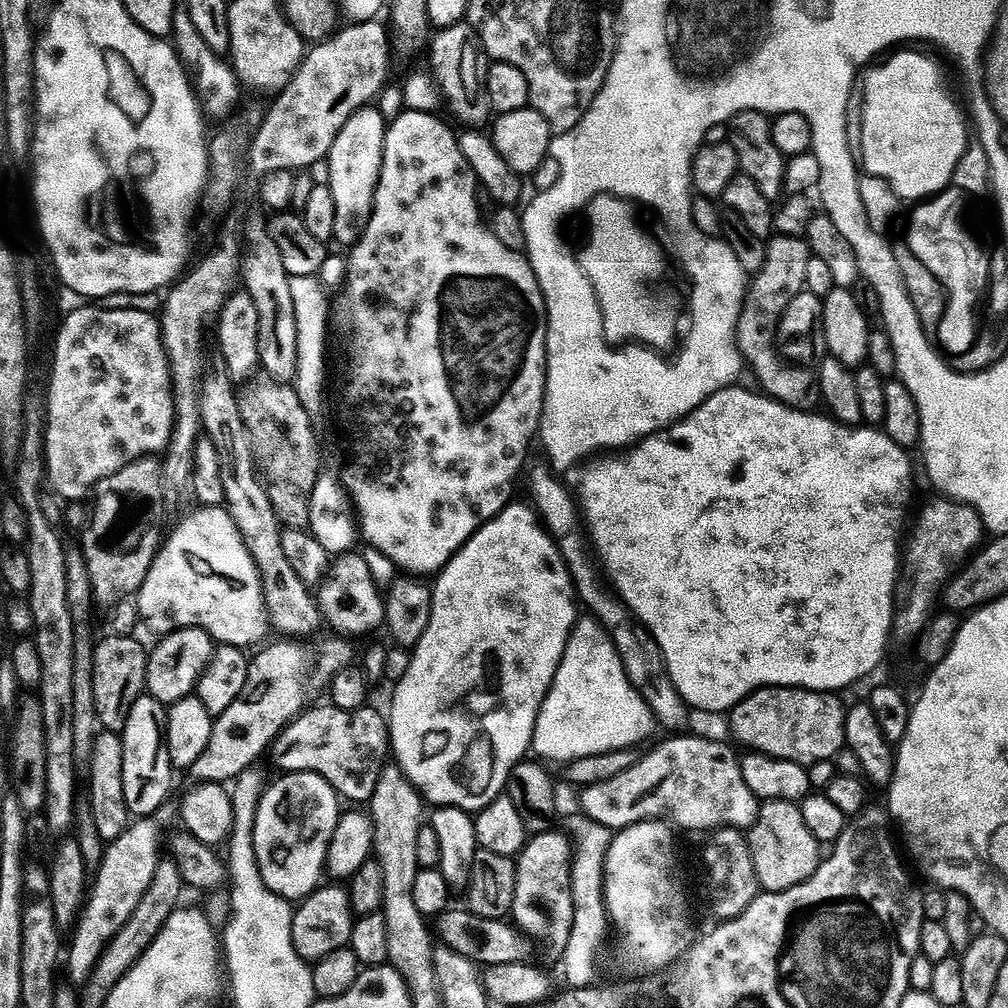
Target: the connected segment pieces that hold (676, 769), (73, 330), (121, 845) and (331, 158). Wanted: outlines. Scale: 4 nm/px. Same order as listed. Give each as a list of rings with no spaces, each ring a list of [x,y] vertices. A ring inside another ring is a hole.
[[[684,734],[669,735],[669,740],[654,745],[622,774],[614,774],[606,782],[583,785],[579,789],[579,811],[611,830],[661,818],[667,818],[677,829],[693,828],[696,832],[703,828],[751,828],[761,801],[742,779],[737,749],[708,736],[680,735]]]
[[[76,308],[60,324],[56,332],[56,345],[52,348],[52,373],[48,376],[48,418],[43,425],[44,467],[46,480],[51,491],[65,501],[79,500],[93,491],[93,485],[107,475],[114,474],[128,463],[140,457],[151,457],[163,453],[168,447],[175,418],[175,406],[172,401],[172,375],[168,369],[168,355],[164,352],[164,343],[160,337],[160,321],[151,312],[142,310],[114,310],[93,308]]]
[[[161,810],[153,812],[150,816],[133,819],[128,828],[118,834],[118,838],[107,841],[104,856],[100,863],[95,865],[96,877],[91,877],[90,887],[86,892],[86,903],[75,921],[76,933],[73,934],[72,941],[69,944],[67,941],[66,944],[69,976],[67,979],[73,985],[83,985],[88,979],[88,974],[98,962],[105,944],[114,938],[114,934],[118,934],[118,930],[122,930],[134,906],[142,902],[146,886],[152,884],[156,876],[156,864],[162,859],[162,837],[165,835],[164,827],[168,824],[166,813],[167,811]]]
[[[365,106],[350,114],[345,125],[338,130],[333,144],[326,155],[328,162],[328,177],[326,183],[330,194],[334,194],[334,230],[332,240],[335,243],[351,246],[358,242],[358,238],[366,230],[366,222],[370,222],[372,213],[372,203],[374,202],[374,190],[380,177],[380,167],[382,166],[382,154],[384,153],[384,133],[386,123],[382,114],[376,106]]]

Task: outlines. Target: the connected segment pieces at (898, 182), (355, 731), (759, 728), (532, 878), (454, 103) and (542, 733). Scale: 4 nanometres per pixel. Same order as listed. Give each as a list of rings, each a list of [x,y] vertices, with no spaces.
[[[903,48],[897,49],[896,51],[898,52],[888,57],[882,64],[867,67],[863,73],[862,84],[864,80],[864,108],[862,110],[862,122],[860,124],[860,150],[858,146],[858,154],[861,167],[865,173],[885,179],[890,186],[891,191],[893,191],[901,201],[906,202],[906,200],[912,200],[911,202],[916,202],[933,197],[951,183],[951,180],[954,177],[955,168],[969,144],[970,132],[965,113],[963,112],[963,109],[961,107],[959,109],[957,104],[950,98],[935,62],[922,52],[902,49]]]
[[[330,702],[314,708],[307,707],[300,715],[291,721],[279,733],[272,744],[272,755],[284,772],[314,772],[326,778],[331,786],[343,799],[360,800],[366,802],[374,792],[374,786],[380,777],[381,770],[386,766],[390,752],[388,739],[388,725],[385,715],[367,704],[355,711],[342,710],[334,707]]]
[[[757,688],[755,692],[742,698],[727,713],[731,739],[737,745],[745,744],[745,749],[764,752],[774,758],[782,758],[802,765],[813,764],[819,760],[831,760],[839,748],[845,747],[844,713],[846,704],[839,700],[836,692],[815,692],[809,688]]]
[[[556,831],[529,835],[524,847],[516,853],[514,902],[510,913],[511,923],[531,941],[535,951],[536,948],[540,951],[541,958],[549,966],[555,966],[562,958],[574,922],[570,886],[573,847],[563,831]]]
[[[461,22],[459,24],[451,24],[449,28],[439,29],[431,37],[430,47],[427,52],[428,60],[432,63],[430,76],[434,81],[439,99],[441,101],[444,99],[448,103],[449,110],[464,123],[464,126],[487,125],[490,120],[490,109],[488,107],[488,99],[484,93],[482,63],[480,64],[479,58],[476,57],[478,41],[476,39],[476,31],[474,31],[472,25],[467,22]]]
[[[595,618],[577,619],[568,634],[558,670],[544,695],[532,731],[531,751],[539,759],[567,762],[586,754],[636,748],[654,729],[652,712],[638,689],[628,681],[626,670],[612,645],[612,637]]]

